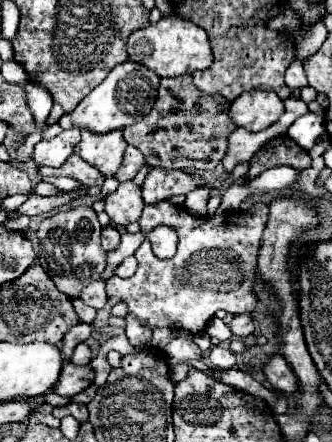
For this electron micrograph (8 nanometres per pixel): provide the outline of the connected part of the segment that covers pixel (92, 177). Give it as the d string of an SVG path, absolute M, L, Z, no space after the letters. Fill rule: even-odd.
M71 154L67 158L67 162L59 168L41 166L39 174L41 176L71 176L71 178L83 182L85 186L103 186L103 182L105 182L105 176L99 170L95 170L95 166L89 166L89 162L85 162L79 154Z

